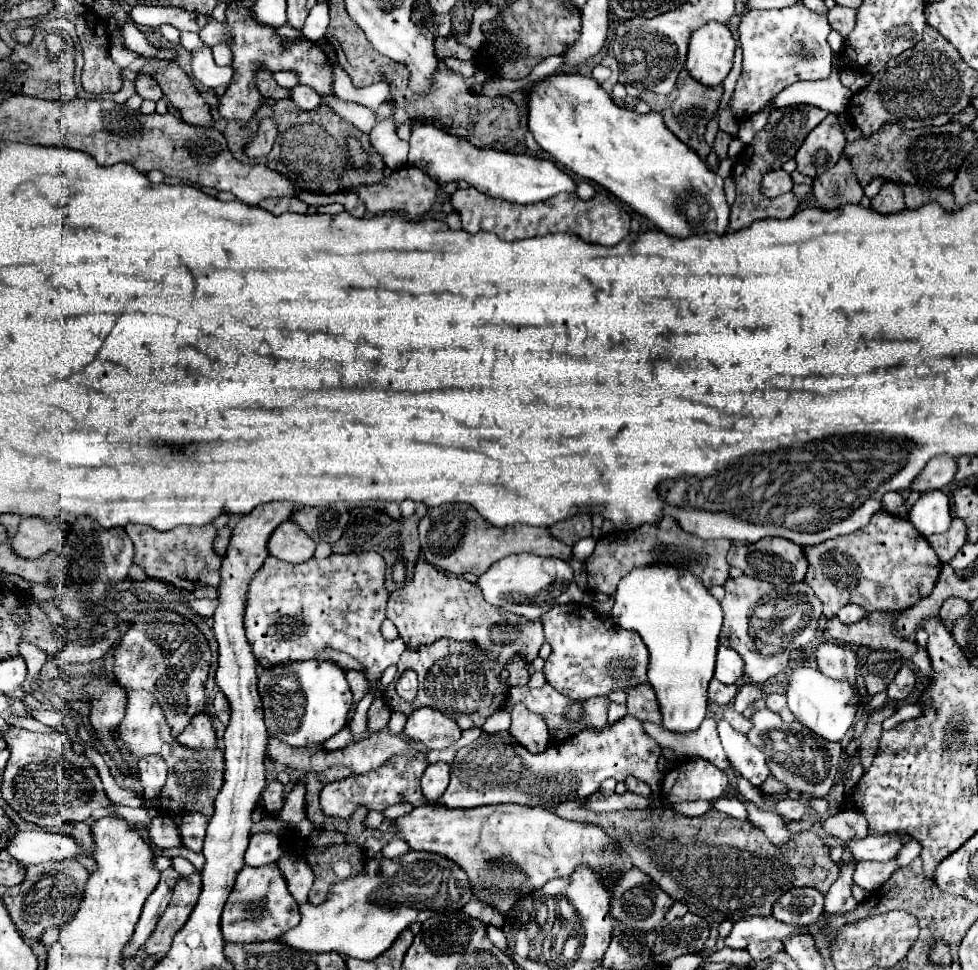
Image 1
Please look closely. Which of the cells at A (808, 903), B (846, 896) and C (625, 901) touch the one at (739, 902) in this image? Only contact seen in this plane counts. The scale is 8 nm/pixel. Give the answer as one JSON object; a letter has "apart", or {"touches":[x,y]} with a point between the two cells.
{"A":{"touches":[803,886]},"B":{"touches":[835,880]},"C":{"touches":[654,882]}}

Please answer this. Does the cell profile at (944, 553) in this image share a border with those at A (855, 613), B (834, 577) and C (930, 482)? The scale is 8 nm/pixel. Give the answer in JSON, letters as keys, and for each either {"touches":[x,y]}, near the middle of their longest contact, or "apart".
{"A":"apart","B":{"touches":[934,551]},"C":"apart"}

